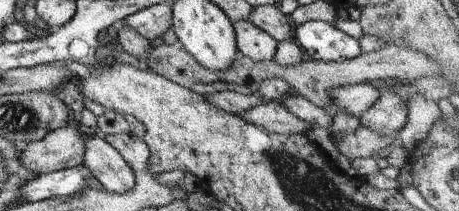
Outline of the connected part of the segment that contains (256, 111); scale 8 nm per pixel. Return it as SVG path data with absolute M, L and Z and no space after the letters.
M276 101L257 105L239 116L245 119L245 122L253 123L255 126L264 128L267 132L276 135L306 136L305 132L312 127L308 122L297 118Z

